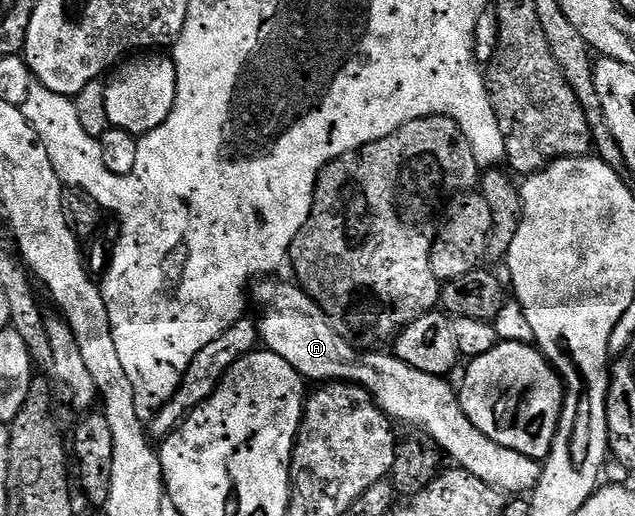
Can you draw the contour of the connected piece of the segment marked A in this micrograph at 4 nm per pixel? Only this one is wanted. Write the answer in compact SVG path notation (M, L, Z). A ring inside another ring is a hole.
M265 277L260 281L254 282L251 287L251 295L258 299L265 306L265 316L259 319L259 339L268 350L273 351L287 365L291 365L298 371L302 379L312 381L314 384L324 385L326 383L352 383L355 387L362 387L369 392L374 403L389 416L390 420L396 421L401 425L408 425L413 429L420 429L437 442L446 456L454 459L456 466L460 470L471 473L479 477L487 485L496 487L502 493L529 493L536 487L541 476L542 464L531 457L523 457L523 453L515 453L513 449L503 449L491 437L479 433L475 425L463 413L458 392L442 376L432 375L431 373L419 373L419 369L411 369L396 354L377 355L381 353L366 353L364 350L353 347L329 324L329 318L319 309L319 305L307 292L302 291L296 282L276 283L276 278Z

